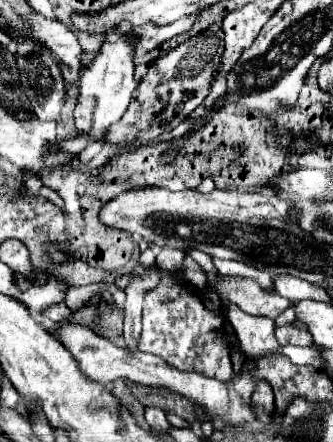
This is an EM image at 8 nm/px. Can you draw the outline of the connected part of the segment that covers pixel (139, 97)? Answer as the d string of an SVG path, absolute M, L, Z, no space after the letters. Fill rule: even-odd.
M221 29L207 35L195 35L189 41L175 47L173 51L159 57L149 67L147 75L141 79L137 91L131 97L131 105L127 109L127 131L123 131L125 127L125 117L123 117L113 129L109 129L103 141L119 147L123 145L119 151L123 153L123 151L133 151L137 139L151 141L157 135L175 129L187 115L191 115L203 103L203 97L207 97L207 85L211 85L211 73L215 65L219 65L219 53L223 53ZM141 101L145 101L145 105L141 105Z

